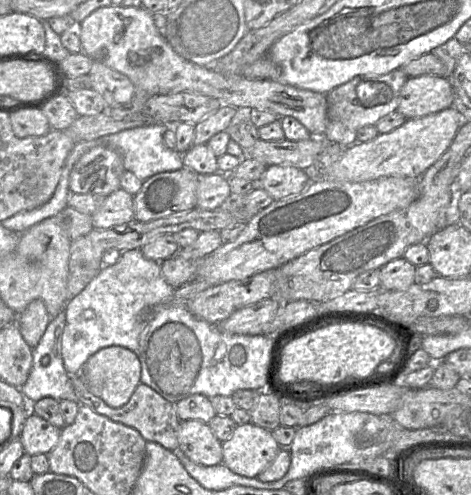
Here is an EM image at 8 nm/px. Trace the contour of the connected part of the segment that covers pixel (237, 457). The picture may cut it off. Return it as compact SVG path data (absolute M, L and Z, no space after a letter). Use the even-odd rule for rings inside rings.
M249 422L237 425L231 437L222 442L222 463L234 473L254 478L275 459L280 449L272 431Z

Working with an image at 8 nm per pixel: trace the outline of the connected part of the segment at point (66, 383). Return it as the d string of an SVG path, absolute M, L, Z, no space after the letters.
M64 307L64 310L50 320L50 323L38 345L32 349L32 368L27 381L20 388L21 393L24 395L28 403L34 403L44 397L50 397L57 401L71 400L80 405L71 382L72 375L66 371L61 354L61 340L65 325L66 315Z

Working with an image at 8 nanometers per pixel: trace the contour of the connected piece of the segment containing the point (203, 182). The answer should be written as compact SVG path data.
M221 172L198 175L197 207L203 210L218 209L231 194L229 175Z

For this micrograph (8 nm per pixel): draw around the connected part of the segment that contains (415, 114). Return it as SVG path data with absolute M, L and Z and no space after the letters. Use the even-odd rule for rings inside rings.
M422 75L408 78L397 111L406 119L421 118L453 107L455 92L449 78Z

